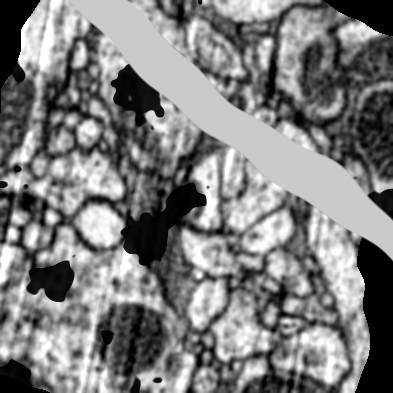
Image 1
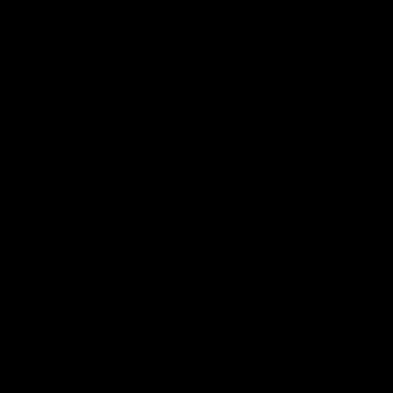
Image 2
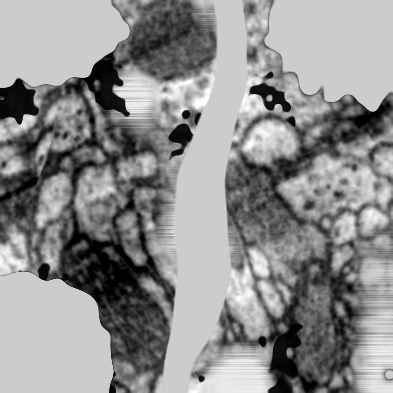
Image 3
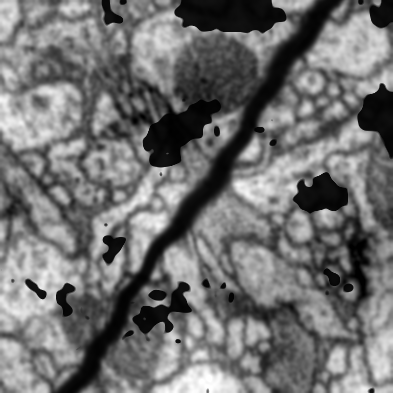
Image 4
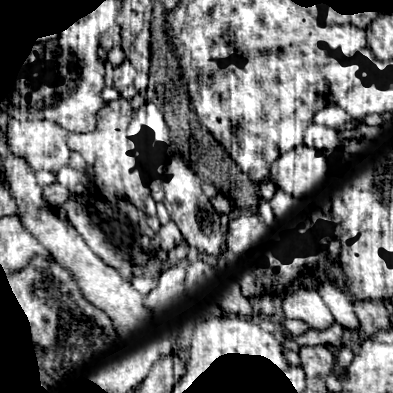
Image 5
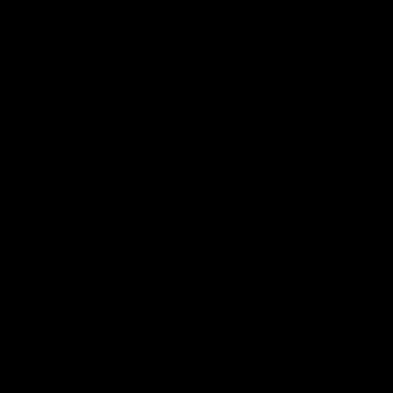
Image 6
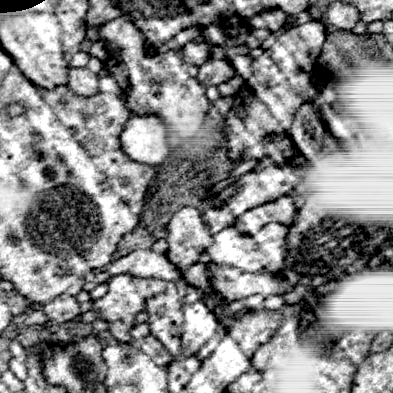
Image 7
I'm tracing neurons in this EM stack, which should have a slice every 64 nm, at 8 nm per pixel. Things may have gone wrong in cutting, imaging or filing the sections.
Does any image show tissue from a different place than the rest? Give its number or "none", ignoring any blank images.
none

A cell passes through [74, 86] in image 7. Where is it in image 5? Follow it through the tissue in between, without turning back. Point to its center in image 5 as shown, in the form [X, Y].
[322, 138]

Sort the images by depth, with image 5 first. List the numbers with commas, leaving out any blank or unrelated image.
5, 1, 7, 4, 3

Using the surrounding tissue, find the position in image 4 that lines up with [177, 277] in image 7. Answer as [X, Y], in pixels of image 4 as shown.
[148, 182]

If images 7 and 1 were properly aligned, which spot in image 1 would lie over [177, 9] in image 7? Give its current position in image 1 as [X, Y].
[19, 121]

